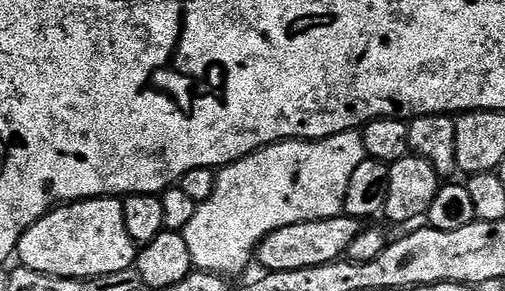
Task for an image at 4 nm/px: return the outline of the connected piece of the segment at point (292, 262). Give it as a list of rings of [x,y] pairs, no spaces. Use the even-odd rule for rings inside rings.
[[[339,214],[332,219],[319,219],[286,225],[263,239],[254,252],[254,259],[264,266],[265,272],[310,269],[310,265],[326,265],[335,259],[347,256],[350,241],[358,237],[362,229],[361,220],[351,215]]]

